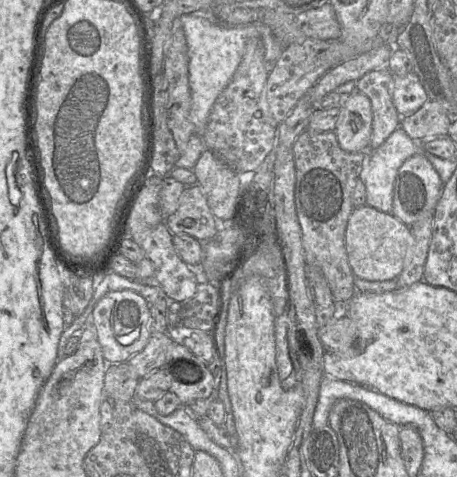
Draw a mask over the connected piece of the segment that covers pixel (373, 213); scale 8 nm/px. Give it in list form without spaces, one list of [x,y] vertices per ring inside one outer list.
[[[367,204],[354,208],[345,231],[347,258],[354,276],[368,281],[397,278],[403,269],[410,237],[410,227],[392,213],[379,211]]]

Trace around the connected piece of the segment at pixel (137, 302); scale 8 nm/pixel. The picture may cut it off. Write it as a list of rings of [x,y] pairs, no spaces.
[[[117,290],[105,294],[91,313],[91,323],[95,327],[104,359],[112,363],[124,363],[142,351],[151,337],[149,320],[150,305],[137,292]]]

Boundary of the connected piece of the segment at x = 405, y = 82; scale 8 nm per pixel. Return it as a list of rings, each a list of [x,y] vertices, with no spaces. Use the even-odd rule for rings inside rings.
[[[411,72],[403,77],[393,76],[392,99],[402,118],[415,113],[428,101],[429,97],[417,74]]]

